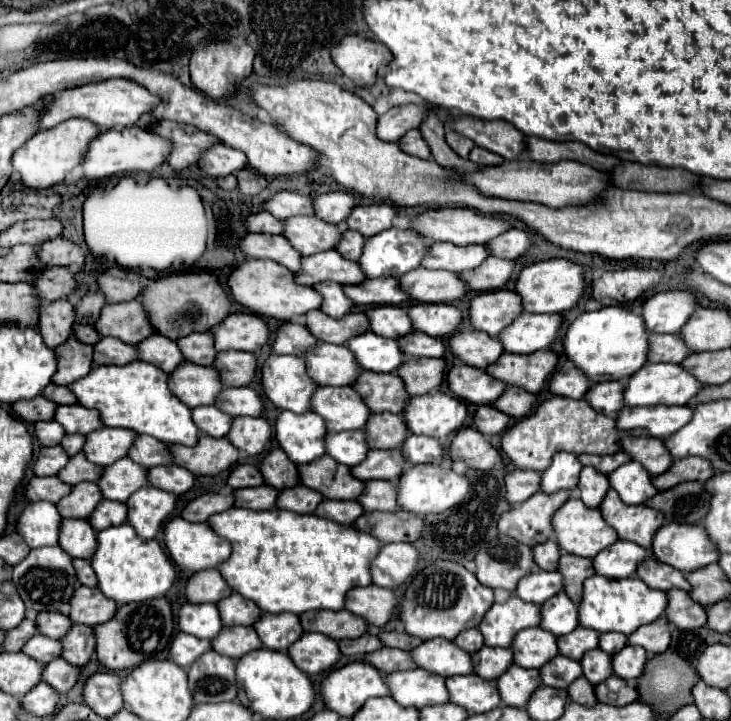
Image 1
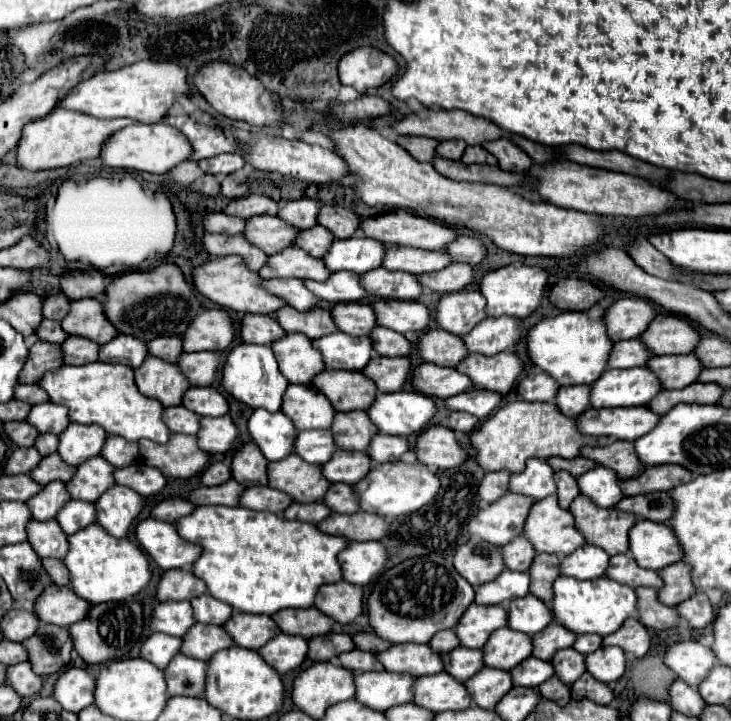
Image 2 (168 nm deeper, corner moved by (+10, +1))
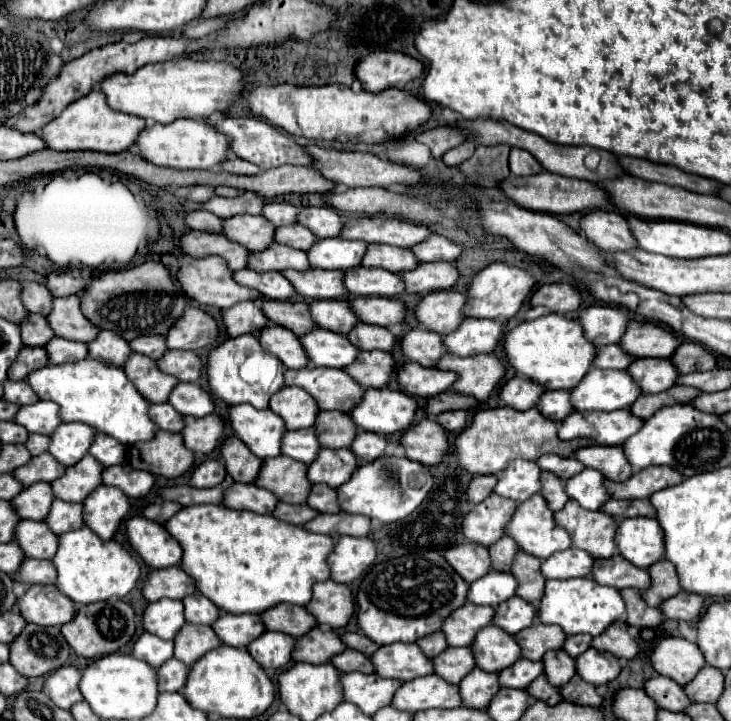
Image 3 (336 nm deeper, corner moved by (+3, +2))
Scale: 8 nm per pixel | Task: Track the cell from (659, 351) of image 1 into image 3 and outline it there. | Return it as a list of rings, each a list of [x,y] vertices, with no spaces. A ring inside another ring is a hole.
[[[605,345],[605,347],[597,349],[595,359],[593,359],[593,367],[599,367],[599,369],[627,369],[627,365],[631,361],[633,359],[623,349],[619,349],[619,345]]]

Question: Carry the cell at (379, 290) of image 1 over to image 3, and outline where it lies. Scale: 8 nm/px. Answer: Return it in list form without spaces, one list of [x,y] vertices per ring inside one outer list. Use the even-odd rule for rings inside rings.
[[[307,269],[281,271],[293,289],[305,299],[341,299],[345,297],[343,289],[343,271],[325,271],[325,269]]]

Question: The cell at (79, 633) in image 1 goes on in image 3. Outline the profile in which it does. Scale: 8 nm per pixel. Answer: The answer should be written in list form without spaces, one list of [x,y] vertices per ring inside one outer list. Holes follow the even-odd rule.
[[[27,623],[19,637],[9,643],[9,651],[9,663],[23,677],[39,677],[63,667],[71,647],[63,641],[59,627],[39,627]]]

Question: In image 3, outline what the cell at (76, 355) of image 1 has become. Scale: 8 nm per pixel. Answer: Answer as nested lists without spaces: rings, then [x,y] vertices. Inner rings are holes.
[[[23,347],[19,351],[19,357],[13,361],[13,365],[7,371],[7,377],[11,381],[21,381],[25,379],[31,371],[45,367],[47,361],[47,353],[43,347]]]

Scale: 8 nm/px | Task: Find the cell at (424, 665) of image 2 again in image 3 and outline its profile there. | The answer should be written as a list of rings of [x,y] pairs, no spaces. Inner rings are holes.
[[[391,643],[379,647],[371,655],[371,663],[379,677],[411,681],[415,677],[431,675],[431,659],[415,643]]]

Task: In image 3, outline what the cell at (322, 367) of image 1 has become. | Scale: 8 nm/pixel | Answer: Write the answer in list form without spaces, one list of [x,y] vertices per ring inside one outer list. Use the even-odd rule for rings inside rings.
[[[267,325],[257,333],[263,349],[275,355],[287,369],[303,369],[309,365],[307,353],[303,353],[303,345],[299,345],[299,337],[281,325]]]

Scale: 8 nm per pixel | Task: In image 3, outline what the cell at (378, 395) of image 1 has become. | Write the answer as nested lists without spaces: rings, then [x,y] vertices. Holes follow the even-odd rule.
[[[287,369],[285,383],[305,389],[319,409],[337,409],[349,413],[363,397],[363,387],[353,381],[343,369]]]

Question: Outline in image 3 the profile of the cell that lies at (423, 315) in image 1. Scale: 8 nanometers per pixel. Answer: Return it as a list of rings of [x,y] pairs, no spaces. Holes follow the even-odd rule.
[[[355,297],[347,303],[361,323],[385,327],[389,323],[401,323],[405,315],[403,303],[389,297]]]

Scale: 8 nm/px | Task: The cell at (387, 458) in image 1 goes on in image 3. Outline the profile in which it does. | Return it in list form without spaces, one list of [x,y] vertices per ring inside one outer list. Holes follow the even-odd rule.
[[[319,449],[319,457],[307,467],[307,479],[311,483],[339,487],[351,477],[357,465],[359,463],[349,449]]]

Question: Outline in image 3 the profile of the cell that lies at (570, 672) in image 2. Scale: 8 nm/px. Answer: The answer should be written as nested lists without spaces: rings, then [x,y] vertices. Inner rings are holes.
[[[563,649],[559,651],[547,651],[541,659],[543,663],[543,673],[547,677],[547,681],[555,687],[565,685],[571,675],[575,675],[575,659],[567,657],[567,653],[563,653]]]

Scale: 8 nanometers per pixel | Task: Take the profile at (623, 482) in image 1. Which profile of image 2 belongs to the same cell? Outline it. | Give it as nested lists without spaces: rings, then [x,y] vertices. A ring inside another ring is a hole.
[[[596,466],[578,478],[580,494],[590,496],[598,506],[612,508],[624,498],[624,492],[618,486],[618,476],[606,466]]]

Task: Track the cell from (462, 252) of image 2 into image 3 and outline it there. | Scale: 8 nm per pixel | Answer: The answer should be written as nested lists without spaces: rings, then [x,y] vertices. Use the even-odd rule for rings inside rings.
[[[433,233],[429,235],[429,239],[413,245],[411,251],[417,257],[417,261],[455,261],[463,253],[463,247],[459,247],[443,235]]]

